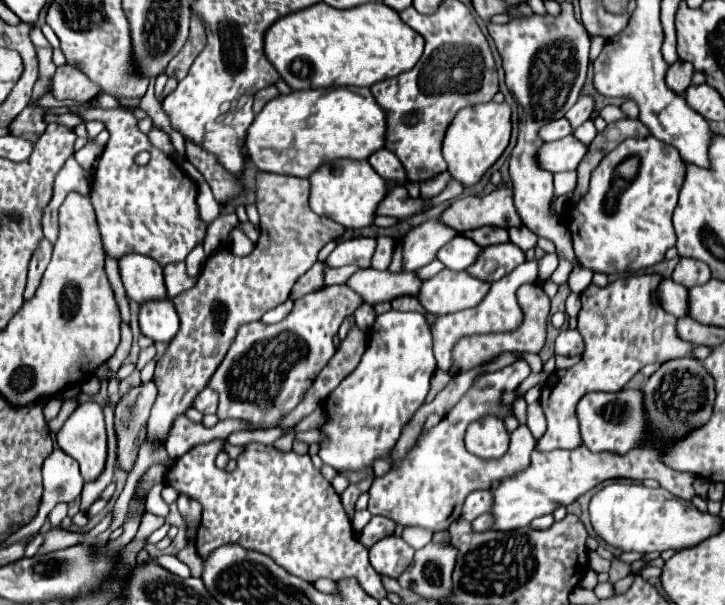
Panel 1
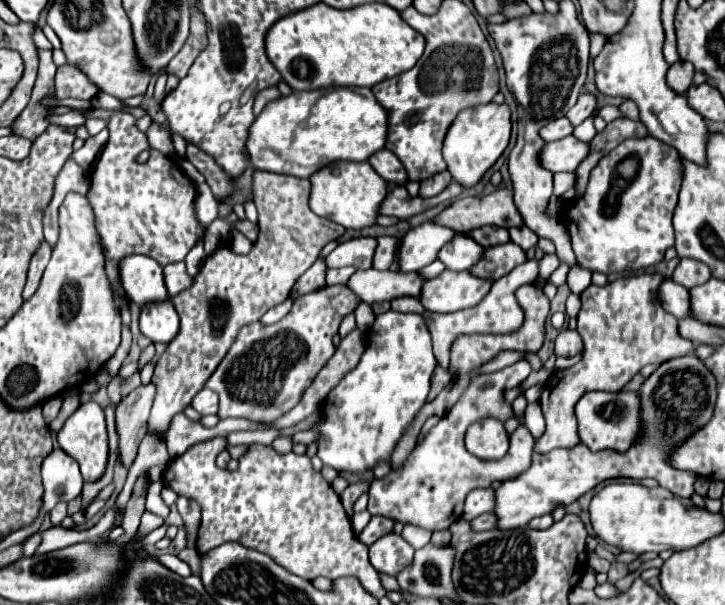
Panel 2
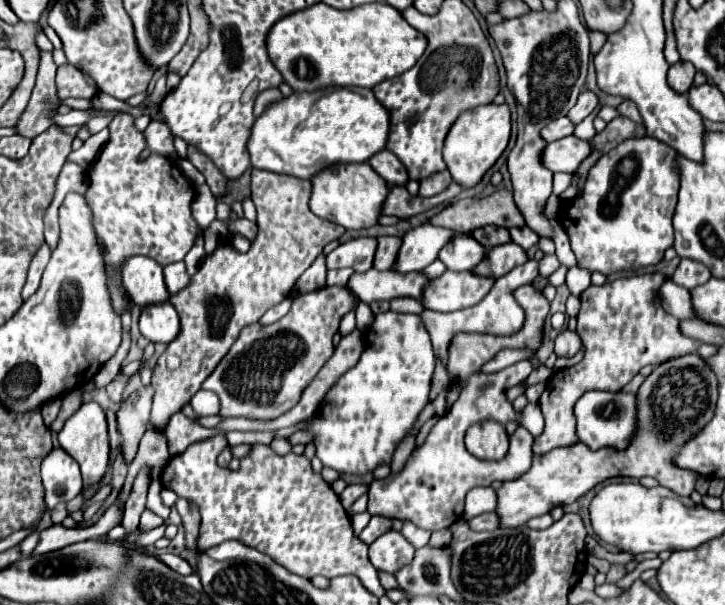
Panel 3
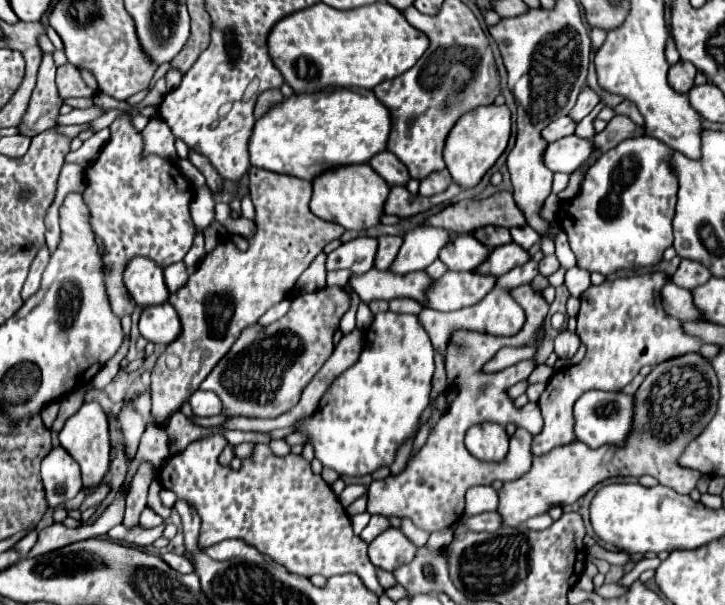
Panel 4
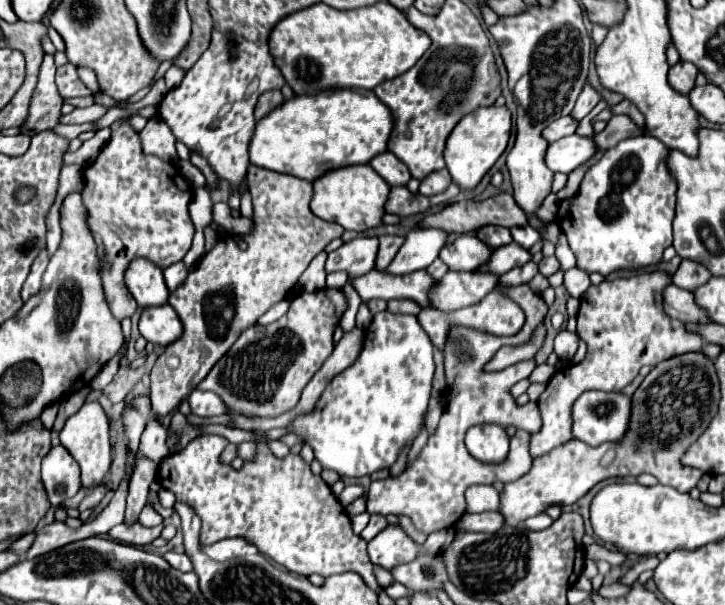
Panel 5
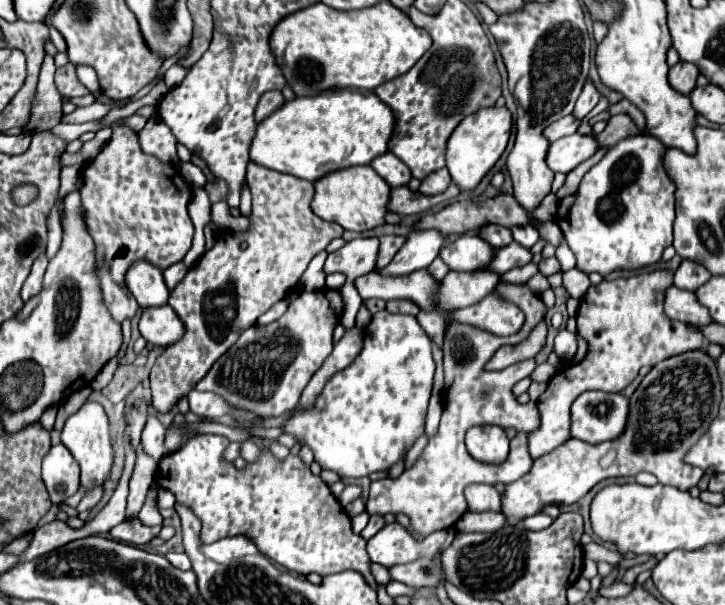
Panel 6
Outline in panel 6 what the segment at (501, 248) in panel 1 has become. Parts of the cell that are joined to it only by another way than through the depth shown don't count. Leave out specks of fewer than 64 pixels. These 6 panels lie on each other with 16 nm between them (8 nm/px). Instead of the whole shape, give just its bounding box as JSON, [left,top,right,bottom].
[488,242,532,276]

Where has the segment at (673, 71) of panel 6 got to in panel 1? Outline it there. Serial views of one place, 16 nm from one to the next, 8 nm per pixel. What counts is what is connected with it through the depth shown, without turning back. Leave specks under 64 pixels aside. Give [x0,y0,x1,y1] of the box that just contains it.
[666,60,694,94]

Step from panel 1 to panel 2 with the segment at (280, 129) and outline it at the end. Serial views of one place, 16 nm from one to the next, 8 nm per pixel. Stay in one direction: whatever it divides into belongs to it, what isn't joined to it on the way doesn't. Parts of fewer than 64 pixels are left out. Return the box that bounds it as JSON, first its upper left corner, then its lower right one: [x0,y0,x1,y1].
[246,88,388,178]

